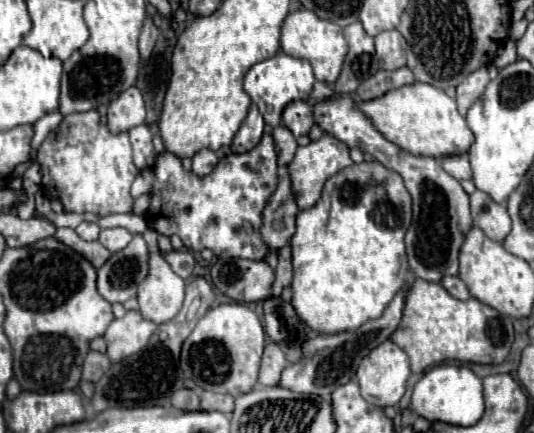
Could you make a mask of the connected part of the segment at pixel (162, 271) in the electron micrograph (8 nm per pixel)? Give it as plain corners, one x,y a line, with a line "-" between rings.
152,227
144,231
144,239
148,241
152,261
150,261
150,273
146,281
140,283
138,289
138,305
140,305
138,311
144,319
160,325
174,319
176,313
180,311
186,285
184,279
178,277
160,255
158,233

